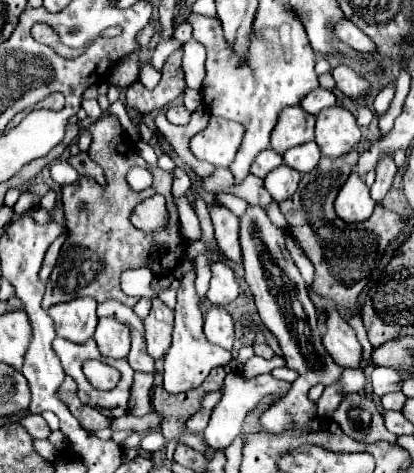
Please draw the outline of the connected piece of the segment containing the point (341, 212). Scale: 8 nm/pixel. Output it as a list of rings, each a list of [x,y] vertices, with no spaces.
[[[353,170],[335,198],[335,212],[345,222],[363,222],[373,214],[375,202],[369,196],[367,184]]]

